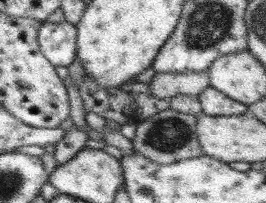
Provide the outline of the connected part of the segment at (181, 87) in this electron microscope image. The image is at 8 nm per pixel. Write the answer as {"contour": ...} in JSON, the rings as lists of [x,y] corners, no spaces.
{"contour":[[[208,71],[156,73],[150,82],[154,97],[172,98],[177,94],[196,95],[210,87]]]}

